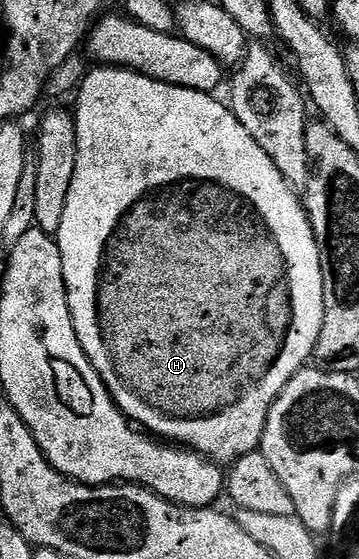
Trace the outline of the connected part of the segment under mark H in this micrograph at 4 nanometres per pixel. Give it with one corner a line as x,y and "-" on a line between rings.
104,66
96,69
100,70
89,69
85,73
84,81
80,83
78,93
75,95
75,98
77,98
74,117
76,119
76,131
78,132
78,156
74,168
74,180
70,184
70,196
66,196
66,212
62,212
62,224
58,228
56,235
54,235
57,244
60,245
62,272
64,273
64,283
68,293
74,332
78,336
90,364
94,364
98,376
106,384
112,399
116,401
116,407
126,415
129,422
143,428
149,435
171,440
184,448
191,448
197,454
203,454
209,460
215,460
220,464
225,464
224,462
232,464
237,458
255,451
259,447
260,437
264,434
268,413
274,404
274,400
278,400
282,388
286,388
286,384
290,384
292,377
309,365
310,359
316,353
318,336
322,332
322,320
324,319
324,281
322,280
322,264
320,263
318,244
312,231
312,221
308,219
308,212
301,195
300,198
296,195
299,193
284,179
282,172
278,172
274,160
270,160
270,156
266,156
266,152
262,152
262,148
258,148
254,136
250,136
250,132
246,132
246,128
242,128
242,124
233,116
231,109
225,103
223,106
216,99
216,96
203,94
190,88
171,86
165,82
148,78
144,74
138,74
135,70
125,70
114,66

